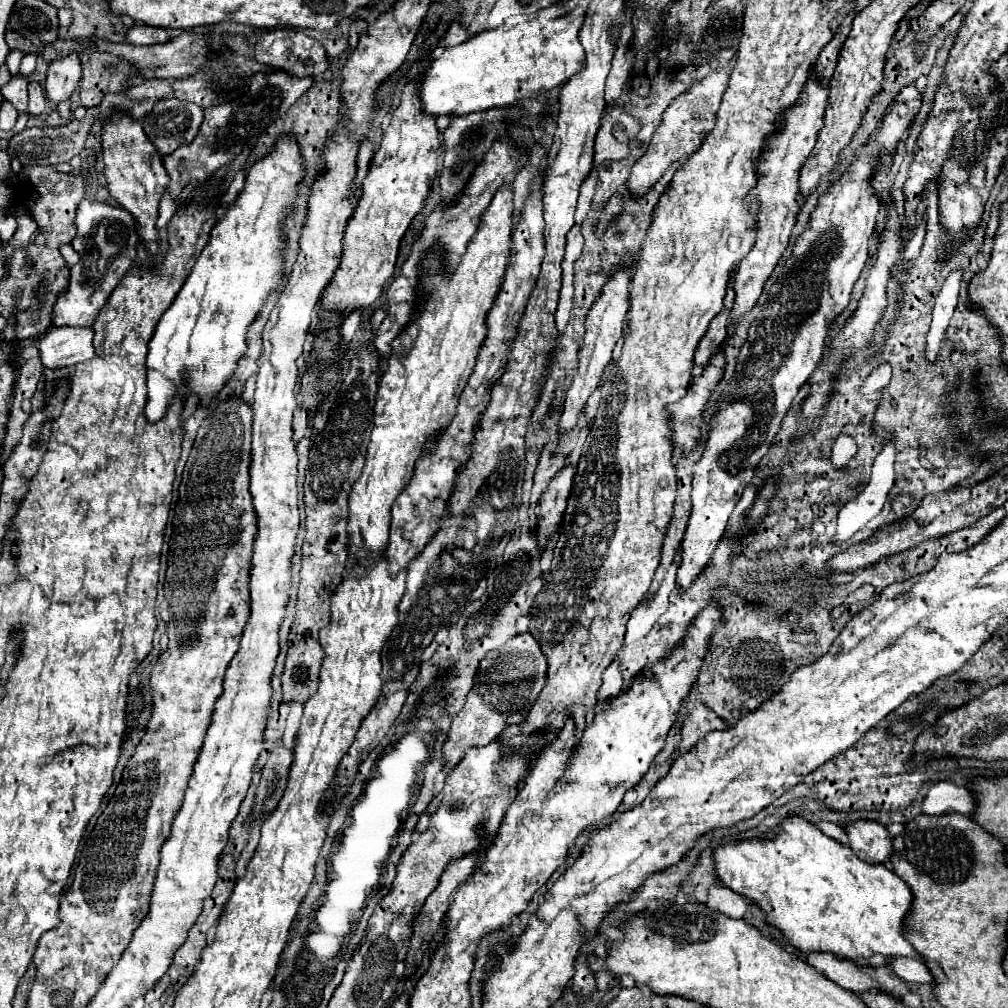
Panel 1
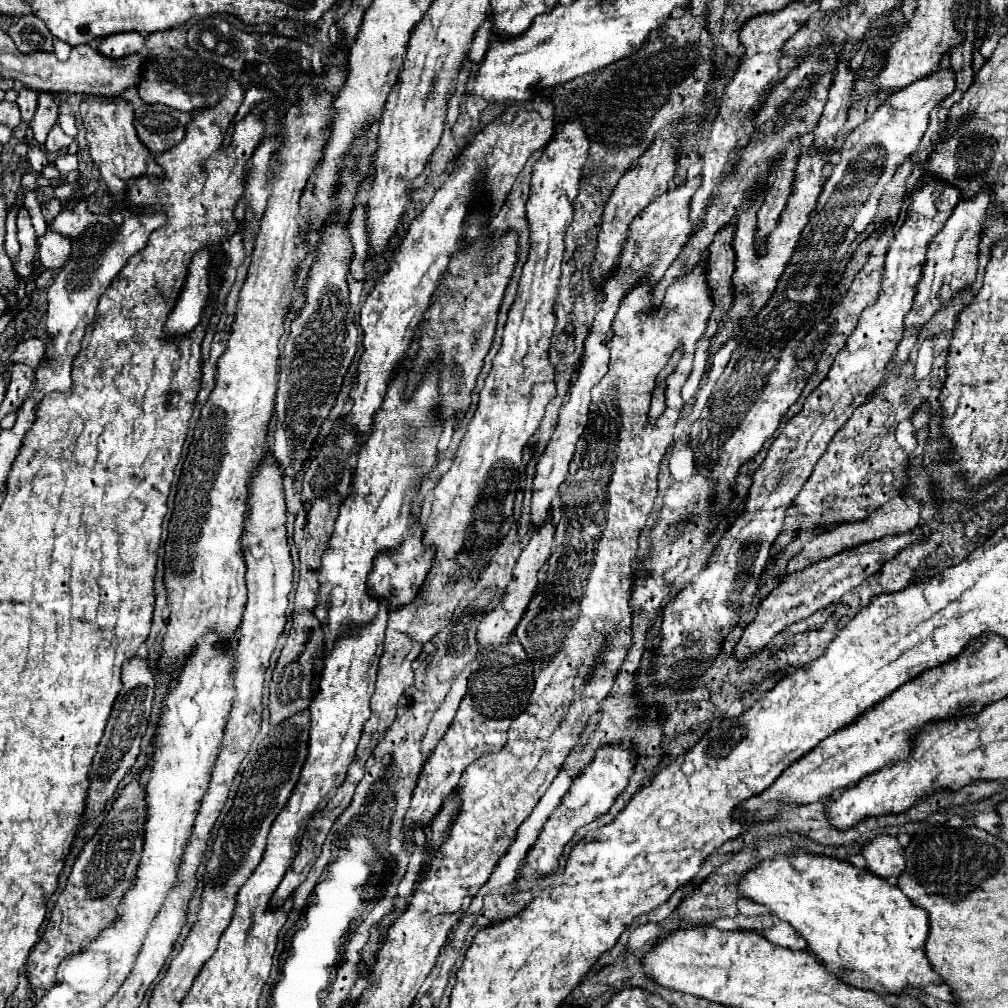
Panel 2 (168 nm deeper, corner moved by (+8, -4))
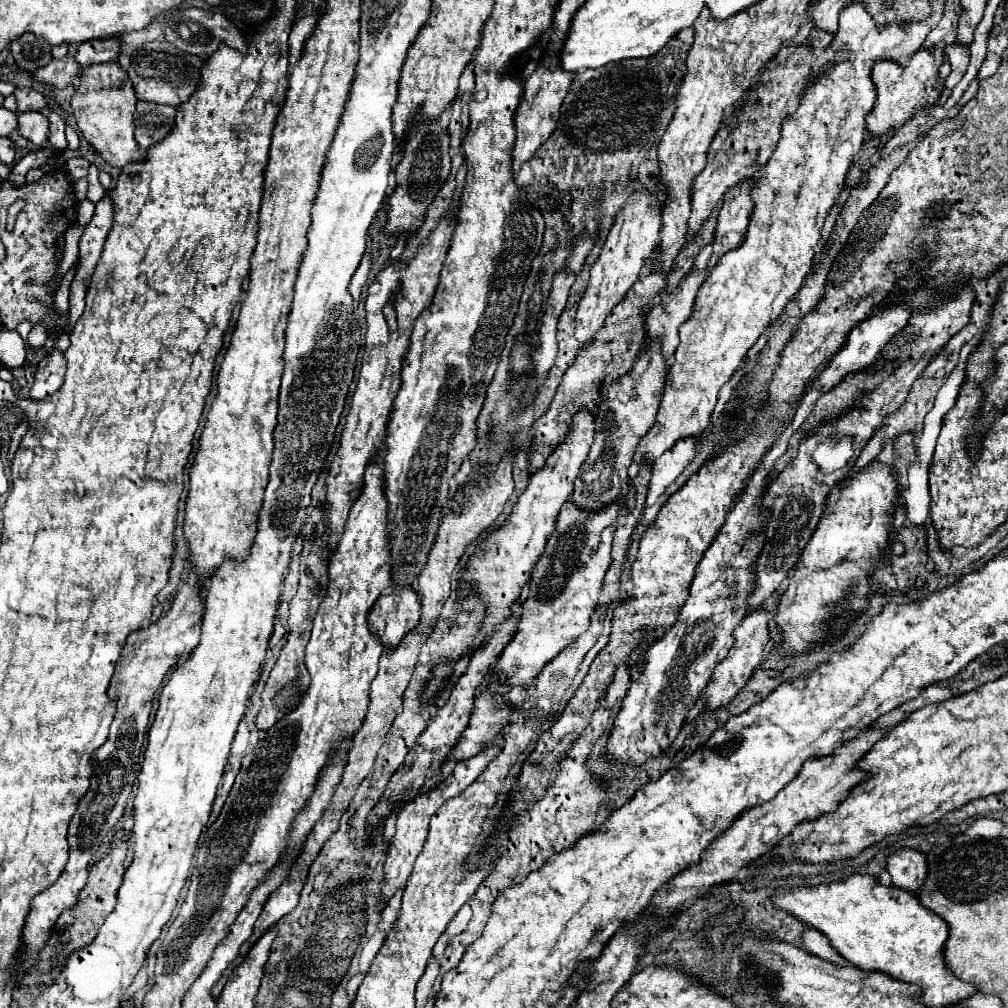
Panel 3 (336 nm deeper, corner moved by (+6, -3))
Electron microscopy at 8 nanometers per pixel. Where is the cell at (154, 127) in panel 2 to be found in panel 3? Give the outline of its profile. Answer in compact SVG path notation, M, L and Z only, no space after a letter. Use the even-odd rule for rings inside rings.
M138 102L134 112L134 128L136 128L136 142L142 150L148 150L156 142L164 140L176 122L176 108L162 106L152 102Z

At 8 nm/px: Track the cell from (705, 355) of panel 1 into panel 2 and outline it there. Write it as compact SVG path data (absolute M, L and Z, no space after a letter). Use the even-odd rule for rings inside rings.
M736 219L724 225L712 245L708 247L708 283L714 291L730 291L732 289L732 271L734 271L734 251L732 251L732 237L736 229Z

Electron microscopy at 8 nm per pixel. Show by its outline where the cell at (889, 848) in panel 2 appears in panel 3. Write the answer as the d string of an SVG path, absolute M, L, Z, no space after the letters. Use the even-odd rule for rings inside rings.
M902 848L888 856L886 872L892 876L892 884L896 888L916 894L918 886L922 886L922 878L926 878L926 858L918 850Z

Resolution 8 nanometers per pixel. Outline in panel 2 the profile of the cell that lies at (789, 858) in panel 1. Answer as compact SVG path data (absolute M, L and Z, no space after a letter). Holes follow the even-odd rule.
M798 851L790 857L778 857L760 863L754 871L740 879L738 889L754 903L766 905L778 919L788 921L800 933L800 937L808 941L808 951L818 955L828 971L836 973L858 989L868 989L880 995L900 995L904 989L924 989L928 985L942 983L942 977L932 971L932 965L924 953L930 931L926 911L916 907L888 879L858 869L848 861L836 861L832 857L816 857Z

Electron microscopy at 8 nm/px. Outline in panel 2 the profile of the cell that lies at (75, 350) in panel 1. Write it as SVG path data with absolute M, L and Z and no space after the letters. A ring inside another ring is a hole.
M28 339L18 343L16 349L10 353L10 361L38 369L44 363L44 343L40 339Z

